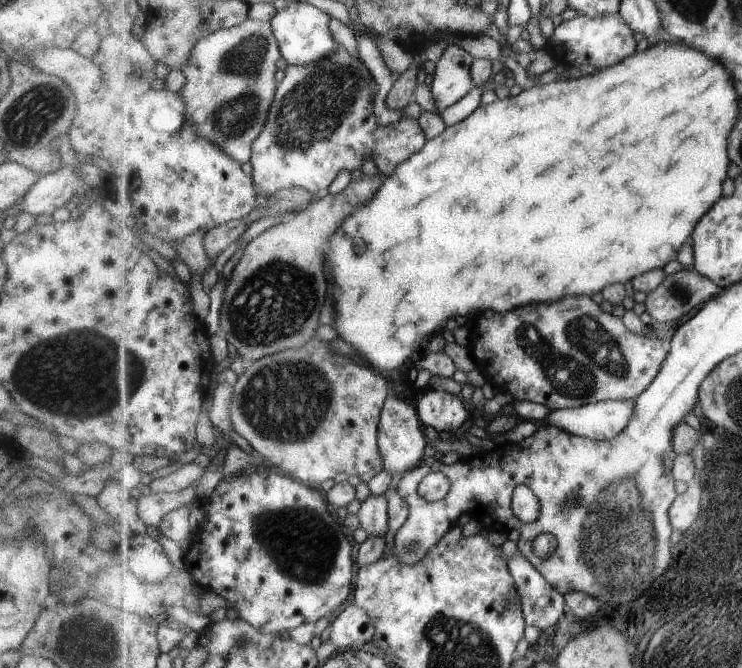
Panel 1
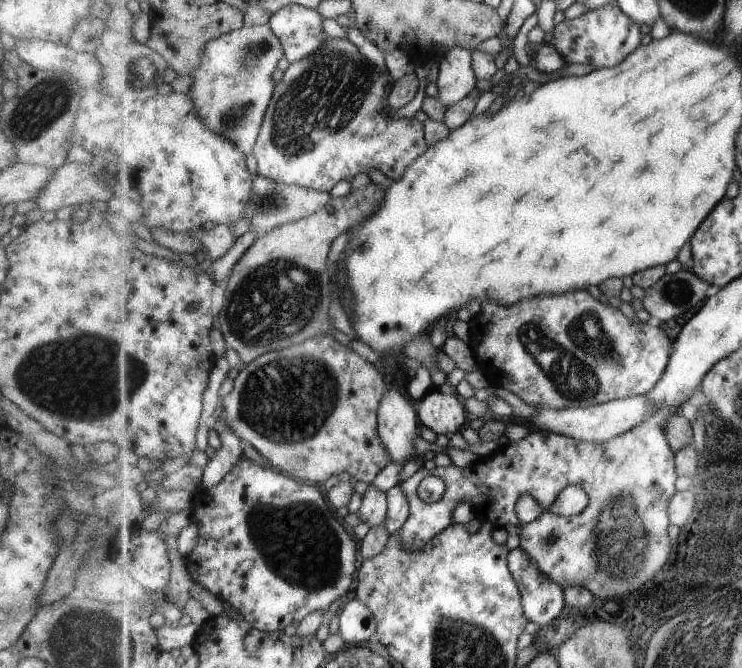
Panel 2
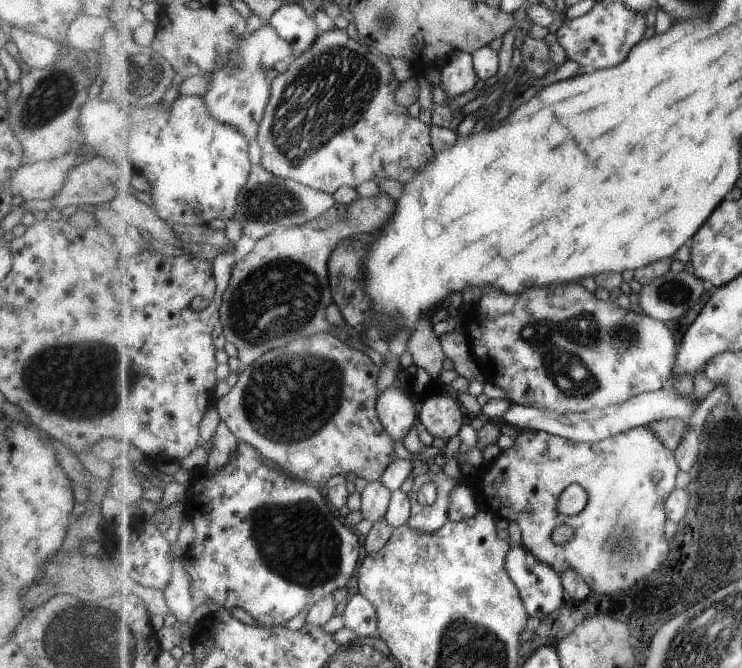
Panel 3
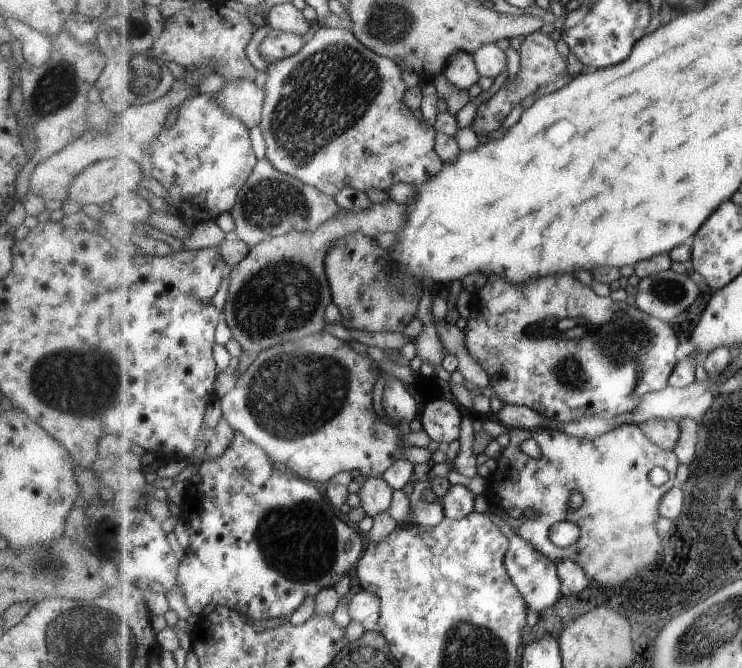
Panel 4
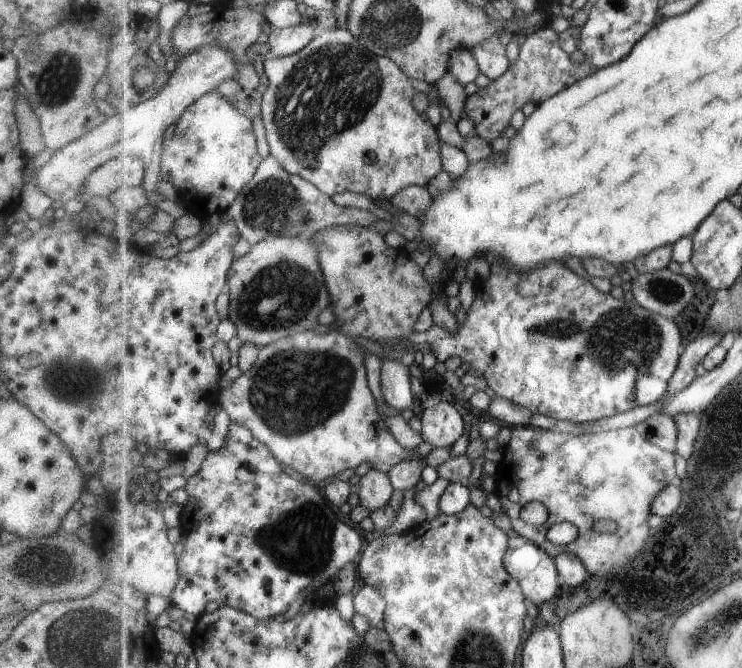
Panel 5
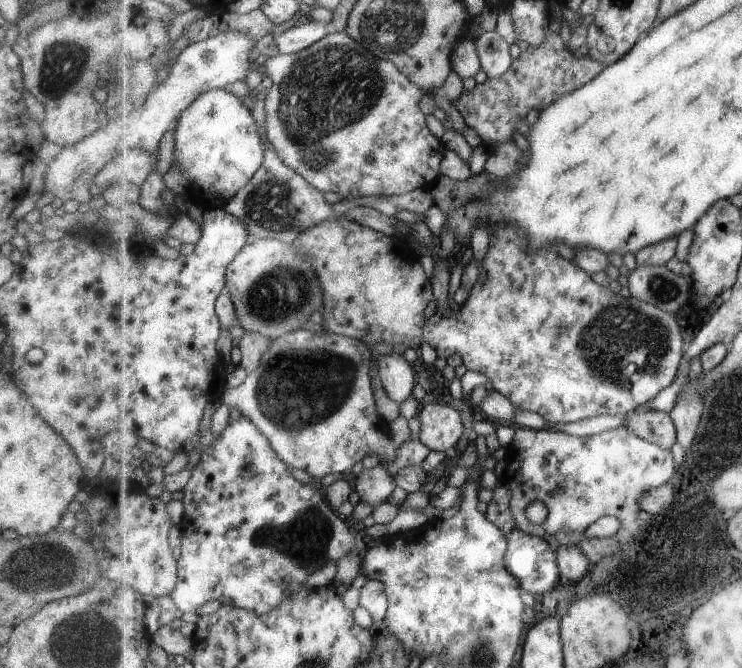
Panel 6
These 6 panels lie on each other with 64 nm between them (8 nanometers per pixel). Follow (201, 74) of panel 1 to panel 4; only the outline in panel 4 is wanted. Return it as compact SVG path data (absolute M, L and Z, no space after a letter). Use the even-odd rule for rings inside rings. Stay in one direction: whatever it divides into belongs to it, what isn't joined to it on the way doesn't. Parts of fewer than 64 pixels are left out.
M269 28L258 46L258 52L268 61L283 60L297 54L310 38L307 34L301 36L295 32L283 32L283 30ZM243 78L225 80L223 88L214 96L219 100L219 106L243 120L249 129L262 121L267 93L266 87L257 86L257 82Z

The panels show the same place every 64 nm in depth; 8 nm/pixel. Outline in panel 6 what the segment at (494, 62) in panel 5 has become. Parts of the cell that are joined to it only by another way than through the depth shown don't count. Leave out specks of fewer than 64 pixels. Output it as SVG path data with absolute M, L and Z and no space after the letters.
M495 29L483 32L477 39L477 50L479 50L482 70L487 74L487 78L499 78L511 68L514 59L509 54L509 47L509 44Z

